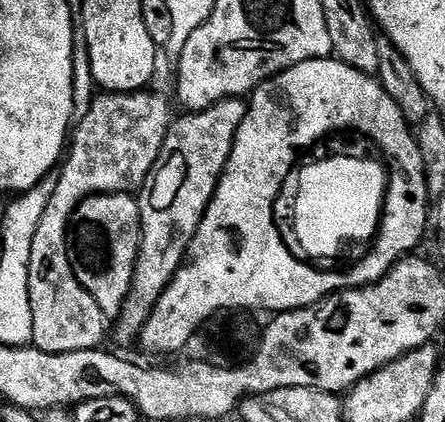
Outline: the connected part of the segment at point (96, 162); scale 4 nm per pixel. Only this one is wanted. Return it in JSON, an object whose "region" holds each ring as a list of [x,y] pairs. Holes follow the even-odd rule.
{"region":[[[144,89],[142,91],[128,91],[126,93],[96,94],[87,112],[74,124],[73,134],[70,136],[69,146],[65,151],[65,158],[62,160],[61,166],[57,171],[55,188],[49,197],[49,205],[45,205],[45,214],[41,216],[41,221],[37,225],[37,233],[33,237],[31,256],[29,257],[29,305],[33,309],[33,337],[31,338],[31,343],[39,347],[42,351],[48,351],[49,353],[77,353],[78,351],[93,351],[104,346],[103,323],[105,323],[105,316],[101,313],[97,301],[93,301],[93,297],[89,297],[89,293],[83,288],[81,281],[75,279],[75,264],[73,262],[72,252],[69,250],[69,228],[72,226],[71,215],[90,195],[135,193],[138,192],[141,186],[141,180],[145,177],[149,177],[149,169],[153,169],[153,161],[157,161],[157,153],[161,153],[161,145],[165,145],[167,130],[171,128],[173,122],[173,114],[171,115],[170,109],[163,104],[162,97],[154,95],[153,92],[154,90]],[[51,255],[55,255],[55,263],[57,266],[63,267],[63,271],[51,271],[48,275],[42,275],[42,271],[47,271],[51,267]]]}

